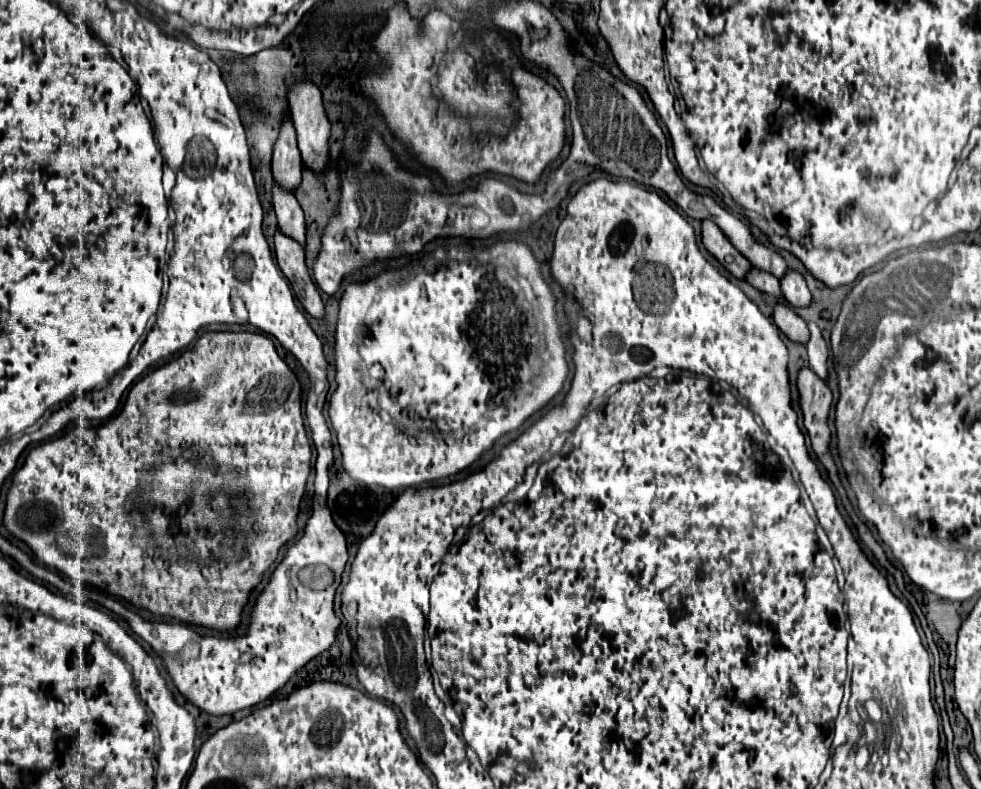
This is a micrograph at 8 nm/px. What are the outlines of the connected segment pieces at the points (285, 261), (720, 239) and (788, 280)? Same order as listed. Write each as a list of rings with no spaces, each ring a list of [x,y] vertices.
[[[279,229],[275,231],[275,255],[283,275],[289,279],[297,299],[305,307],[305,311],[313,317],[323,317],[321,295],[309,275],[305,265],[305,251],[299,241],[289,235],[283,235]]]
[[[711,219],[703,221],[703,245],[707,247],[707,251],[735,277],[745,277],[747,273],[747,265],[751,265],[747,261],[745,255],[741,255],[735,245],[729,241],[729,237],[721,231],[719,225],[715,225]]]
[[[787,269],[781,277],[781,293],[791,307],[807,307],[811,301],[811,293],[803,275],[795,269]]]

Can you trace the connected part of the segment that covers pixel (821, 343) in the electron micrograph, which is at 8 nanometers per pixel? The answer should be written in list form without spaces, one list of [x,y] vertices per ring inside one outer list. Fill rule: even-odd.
[[[807,321],[807,327],[809,327],[809,341],[807,341],[807,353],[809,353],[809,367],[821,377],[821,379],[827,379],[827,357],[829,357],[829,349],[827,349],[827,343],[821,335],[821,329],[813,323],[813,321]]]

